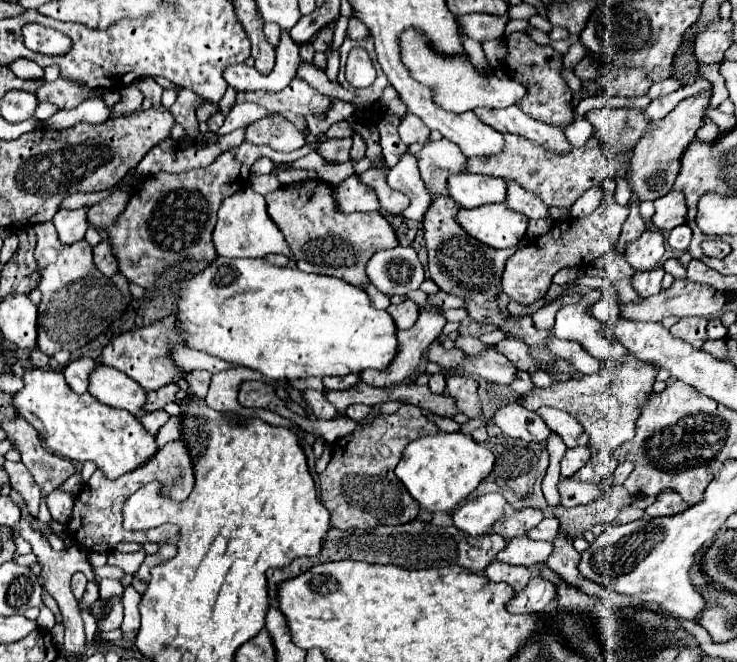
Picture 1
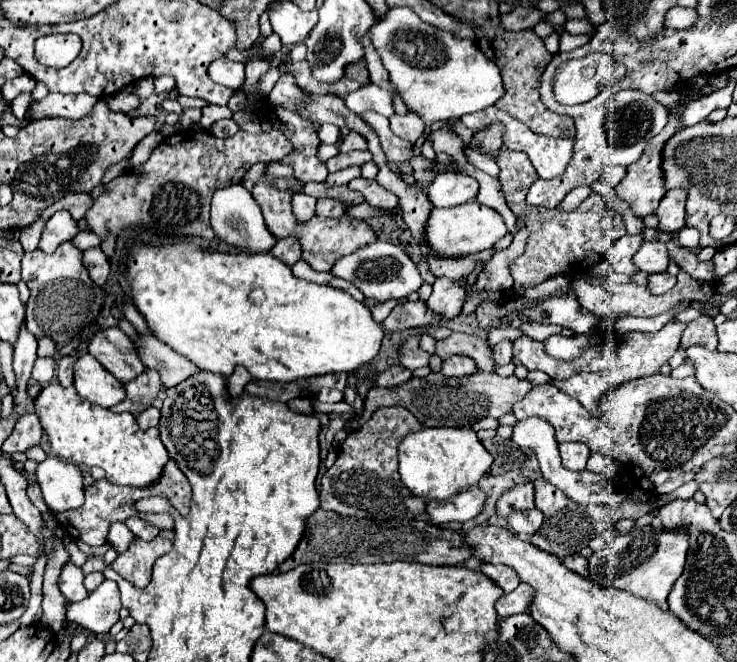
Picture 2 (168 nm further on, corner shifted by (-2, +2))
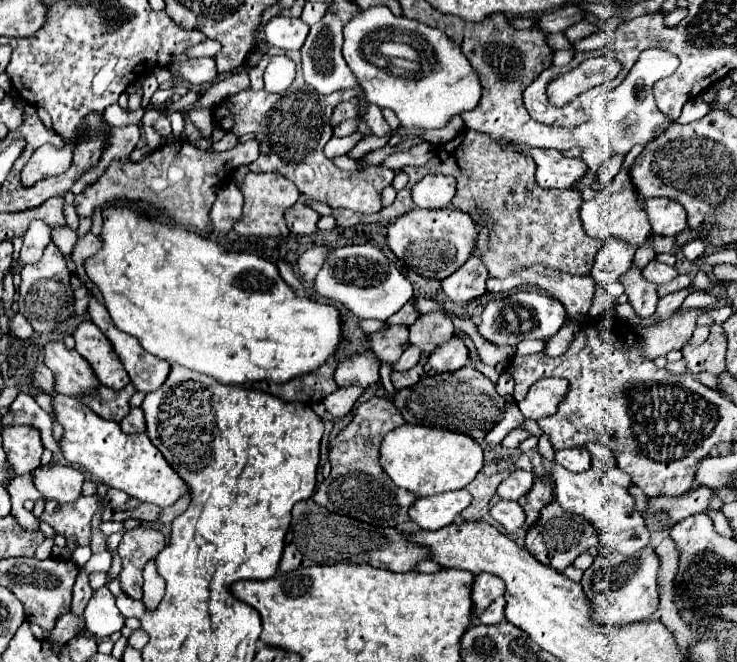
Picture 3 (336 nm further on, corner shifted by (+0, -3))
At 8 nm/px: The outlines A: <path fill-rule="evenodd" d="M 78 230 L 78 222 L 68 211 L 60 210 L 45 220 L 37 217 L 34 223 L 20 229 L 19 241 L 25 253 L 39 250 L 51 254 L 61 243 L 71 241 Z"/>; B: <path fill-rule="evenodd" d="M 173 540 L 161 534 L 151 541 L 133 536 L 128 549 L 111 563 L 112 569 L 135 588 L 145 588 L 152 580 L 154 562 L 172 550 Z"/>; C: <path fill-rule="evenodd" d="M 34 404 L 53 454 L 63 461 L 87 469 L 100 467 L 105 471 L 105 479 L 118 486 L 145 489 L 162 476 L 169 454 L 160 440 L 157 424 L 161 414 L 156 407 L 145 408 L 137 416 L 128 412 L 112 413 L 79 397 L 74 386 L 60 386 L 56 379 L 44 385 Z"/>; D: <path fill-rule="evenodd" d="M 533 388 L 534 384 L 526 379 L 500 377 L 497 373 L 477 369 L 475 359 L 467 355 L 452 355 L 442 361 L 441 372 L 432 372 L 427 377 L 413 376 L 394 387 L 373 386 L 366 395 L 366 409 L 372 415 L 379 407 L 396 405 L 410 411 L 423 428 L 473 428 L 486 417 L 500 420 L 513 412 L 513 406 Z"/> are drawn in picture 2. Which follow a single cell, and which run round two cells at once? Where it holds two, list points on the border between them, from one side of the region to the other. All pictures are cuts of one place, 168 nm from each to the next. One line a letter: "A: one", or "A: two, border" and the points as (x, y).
A: two, border (47, 219), (36, 245), (37, 249)
B: one
C: two, border (136, 416), (135, 422), (142, 429), (156, 428)
D: two, border (477, 370), (463, 376), (448, 376), (440, 372)

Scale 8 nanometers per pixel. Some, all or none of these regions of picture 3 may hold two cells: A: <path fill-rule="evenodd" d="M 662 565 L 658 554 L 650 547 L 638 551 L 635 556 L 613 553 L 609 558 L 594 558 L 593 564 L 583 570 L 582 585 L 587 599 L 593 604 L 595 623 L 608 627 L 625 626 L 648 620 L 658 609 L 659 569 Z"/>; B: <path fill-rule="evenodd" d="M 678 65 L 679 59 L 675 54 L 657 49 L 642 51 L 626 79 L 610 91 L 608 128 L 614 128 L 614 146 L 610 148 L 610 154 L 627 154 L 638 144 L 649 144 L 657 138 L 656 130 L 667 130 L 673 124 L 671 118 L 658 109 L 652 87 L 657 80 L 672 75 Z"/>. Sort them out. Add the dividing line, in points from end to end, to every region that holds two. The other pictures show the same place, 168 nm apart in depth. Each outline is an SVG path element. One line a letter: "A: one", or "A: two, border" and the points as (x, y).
A: one
B: one

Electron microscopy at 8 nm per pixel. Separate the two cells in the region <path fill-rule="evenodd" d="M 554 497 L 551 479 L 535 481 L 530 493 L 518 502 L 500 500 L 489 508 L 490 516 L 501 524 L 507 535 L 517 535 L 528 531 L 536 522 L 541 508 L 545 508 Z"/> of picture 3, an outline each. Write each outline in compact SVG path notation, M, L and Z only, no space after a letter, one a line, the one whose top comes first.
M547 477L547 481L535 481L530 493L518 500L518 504L522 506L523 512L526 514L523 532L528 531L532 524L536 522L541 508L545 508L554 497L551 479Z
M500 500L489 508L490 516L501 524L507 535L517 535L523 532L526 514L518 502Z

